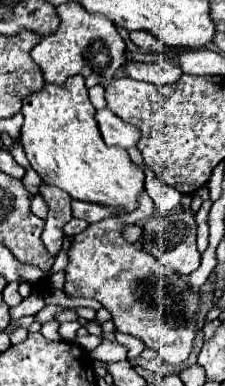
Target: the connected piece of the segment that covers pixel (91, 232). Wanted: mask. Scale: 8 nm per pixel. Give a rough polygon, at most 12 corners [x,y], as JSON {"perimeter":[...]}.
{"perimeter":[[153,216],[74,236],[64,292],[94,298],[118,332],[166,364],[186,360],[200,298],[120,236]]}

